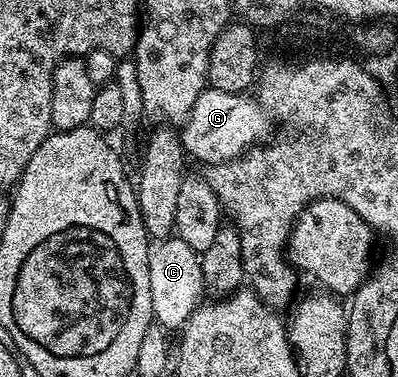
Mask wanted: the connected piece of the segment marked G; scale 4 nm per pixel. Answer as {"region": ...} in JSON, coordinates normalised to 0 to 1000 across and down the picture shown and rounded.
{"region":[[[528,228],[503,247],[455,347],[467,408],[530,411],[543,401],[550,408],[543,414],[560,422],[595,422],[653,374],[668,371],[676,308],[661,281],[626,255],[621,247],[565,247]]]}

